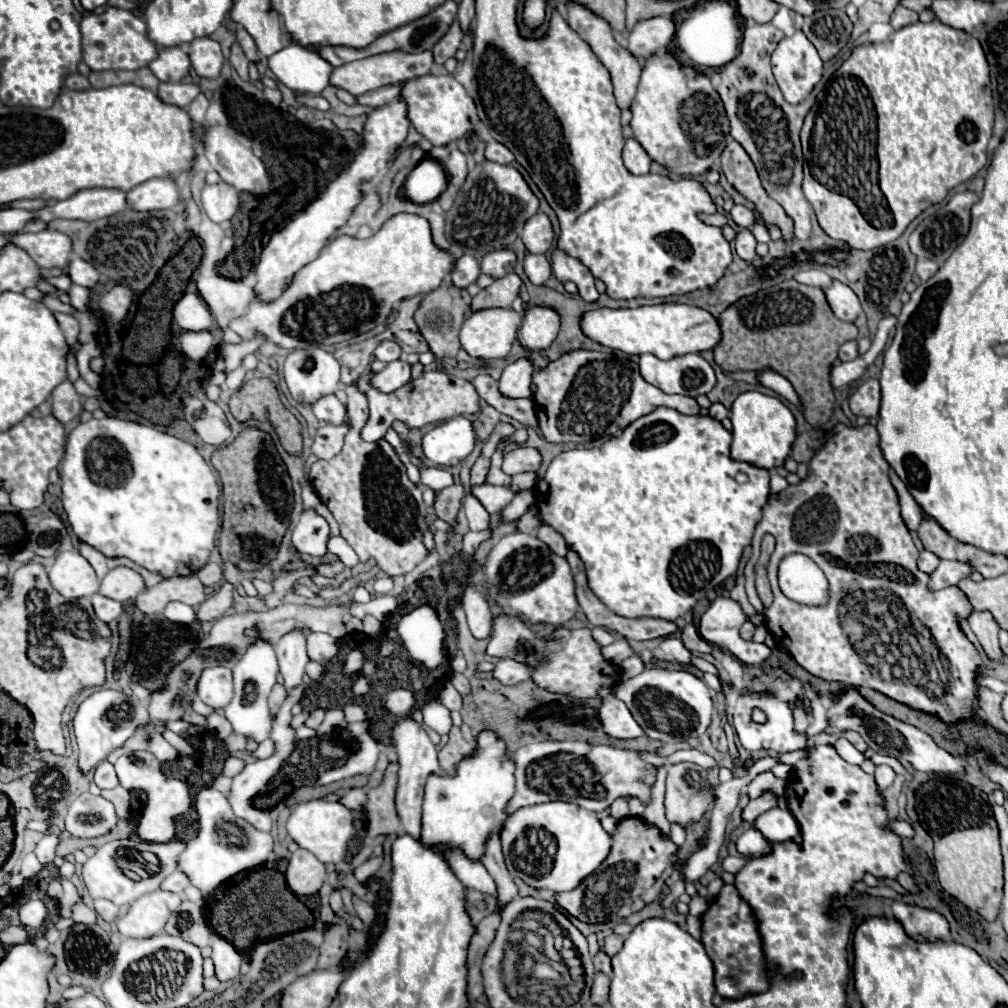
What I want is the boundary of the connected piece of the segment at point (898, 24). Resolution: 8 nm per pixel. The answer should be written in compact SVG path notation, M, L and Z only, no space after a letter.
M899 6L891 16L891 24L893 24L895 30L899 30L903 26L909 26L909 24L915 24L915 22L919 22L919 14L915 10L905 8L905 6Z

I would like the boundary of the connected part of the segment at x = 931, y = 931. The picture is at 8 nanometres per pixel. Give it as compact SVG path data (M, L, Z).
M895 902L891 910L909 936L917 940L949 940L949 922L943 914L907 902Z

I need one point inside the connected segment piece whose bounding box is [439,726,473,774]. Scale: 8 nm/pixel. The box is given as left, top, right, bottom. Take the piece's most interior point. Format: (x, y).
(457, 747)

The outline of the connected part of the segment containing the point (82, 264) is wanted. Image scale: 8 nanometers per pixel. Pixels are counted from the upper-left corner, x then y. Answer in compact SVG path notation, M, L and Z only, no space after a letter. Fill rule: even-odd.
M73 258L71 264L69 264L69 276L71 276L71 282L73 284L79 284L79 286L87 286L87 288L93 288L99 280L99 272L85 260L81 258Z

